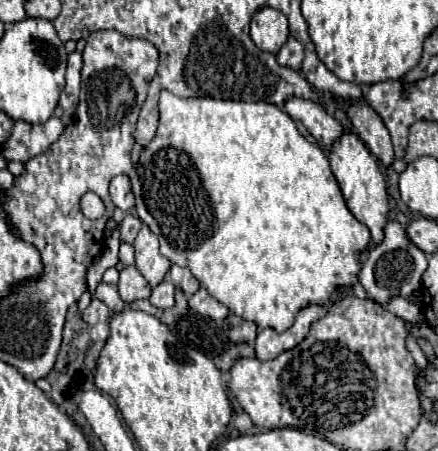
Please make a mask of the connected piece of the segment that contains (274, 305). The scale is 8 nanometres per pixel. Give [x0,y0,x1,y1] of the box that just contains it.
[131,90,371,332]

